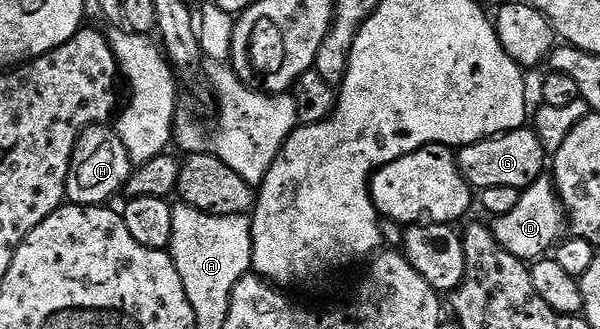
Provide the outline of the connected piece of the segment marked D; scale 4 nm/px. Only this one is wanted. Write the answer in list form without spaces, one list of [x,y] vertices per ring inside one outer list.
[[[544,175],[535,180],[528,189],[522,190],[517,199],[517,207],[494,218],[493,228],[497,243],[501,243],[501,247],[505,247],[505,251],[509,251],[509,255],[517,259],[534,263],[550,254],[565,233],[563,204],[559,202],[554,180]]]

